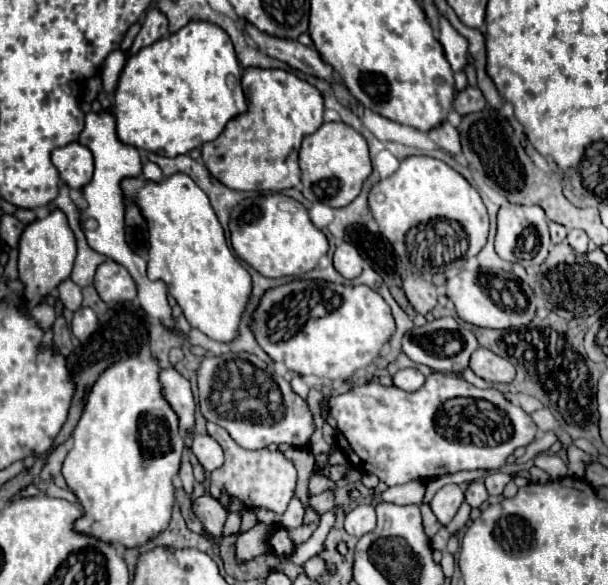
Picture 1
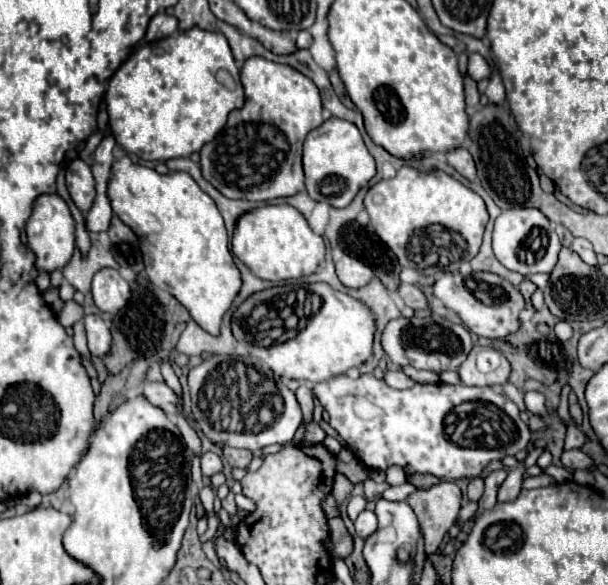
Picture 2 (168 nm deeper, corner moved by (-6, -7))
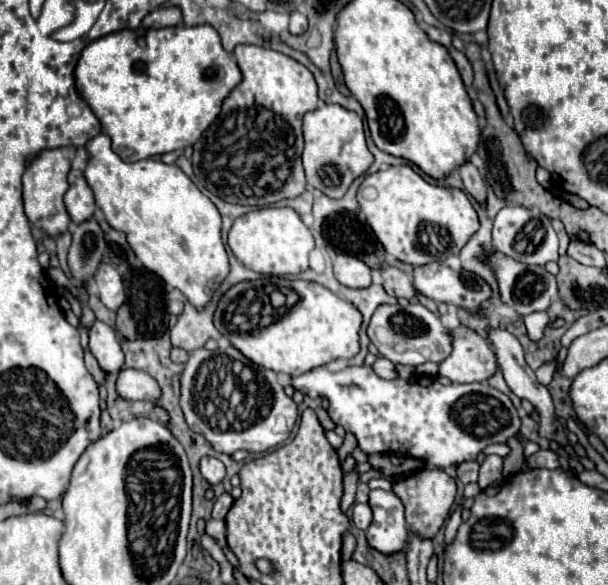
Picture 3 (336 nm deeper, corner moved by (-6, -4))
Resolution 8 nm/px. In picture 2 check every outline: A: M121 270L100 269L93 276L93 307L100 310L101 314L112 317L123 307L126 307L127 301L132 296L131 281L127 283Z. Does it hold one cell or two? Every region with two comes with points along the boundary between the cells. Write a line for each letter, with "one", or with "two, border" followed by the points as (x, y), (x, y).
A: one

